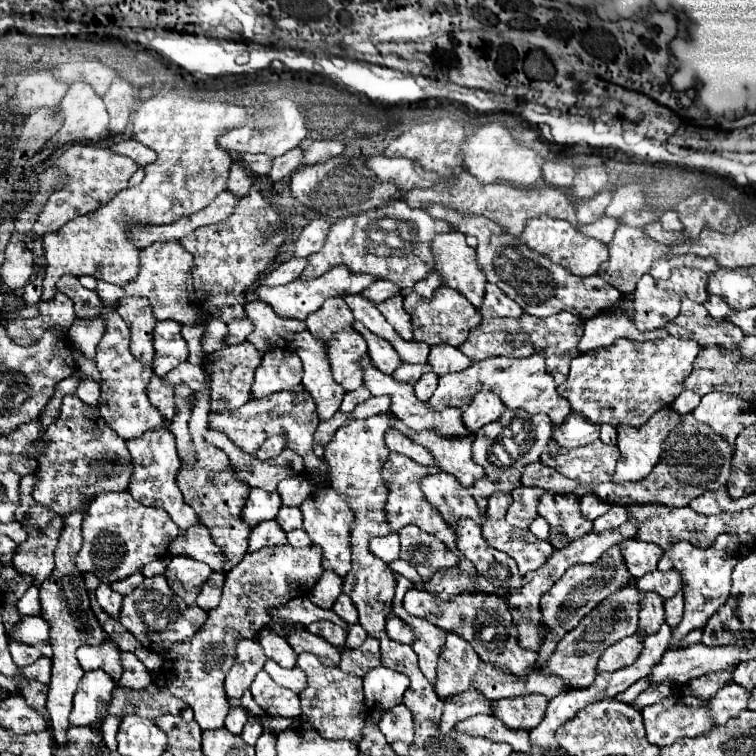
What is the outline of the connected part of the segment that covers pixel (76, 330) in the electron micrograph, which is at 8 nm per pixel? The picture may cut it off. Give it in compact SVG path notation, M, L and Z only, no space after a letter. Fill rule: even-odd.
M76 319L72 323L72 327L68 329L68 339L74 343L76 349L80 349L84 355L94 357L96 353L96 343L100 341L100 335L104 333L104 323L100 323L98 319L94 321L84 321L84 319Z

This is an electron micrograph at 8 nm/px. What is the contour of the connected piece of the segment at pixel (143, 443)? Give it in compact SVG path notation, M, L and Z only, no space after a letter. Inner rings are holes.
M160 427L160 429L152 429L146 431L142 437L136 439L128 439L126 441L128 451L132 455L132 477L130 477L130 485L128 485L128 493L140 501L142 505L156 505L162 507L170 519L180 527L190 527L192 523L200 523L200 519L196 517L196 513L192 511L192 507L186 507L180 489L176 487L176 471L180 467L180 459L176 453L176 441L170 433L168 427Z

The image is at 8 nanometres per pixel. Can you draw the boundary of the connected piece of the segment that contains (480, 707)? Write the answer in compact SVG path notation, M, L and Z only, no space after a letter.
M466 691L454 695L448 703L444 703L444 711L438 721L438 731L442 735L448 735L458 721L478 713L488 713L488 701L484 699L484 695L480 695L478 691Z

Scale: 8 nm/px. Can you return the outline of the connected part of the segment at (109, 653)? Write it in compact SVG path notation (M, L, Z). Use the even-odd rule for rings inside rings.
M112 641L100 643L96 647L90 647L90 645L80 647L78 661L80 661L84 671L102 669L114 679L118 679L118 675L122 675L122 663L120 663L120 657L118 657L118 647Z

